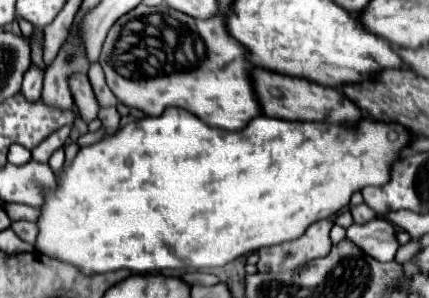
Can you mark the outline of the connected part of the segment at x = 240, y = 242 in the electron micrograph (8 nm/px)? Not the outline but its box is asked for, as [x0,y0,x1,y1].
[34,108,408,276]

